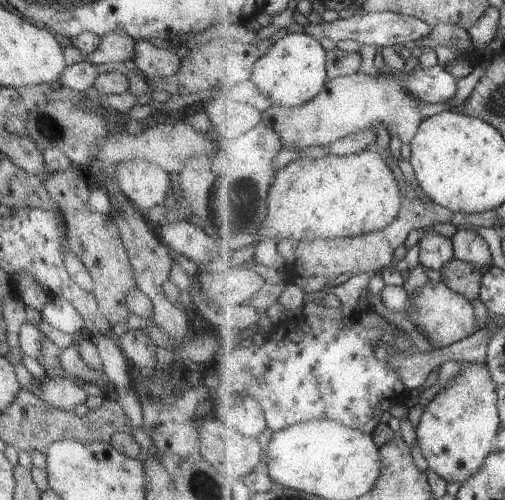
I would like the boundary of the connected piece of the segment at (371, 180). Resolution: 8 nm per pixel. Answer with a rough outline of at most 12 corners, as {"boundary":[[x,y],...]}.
{"boundary":[[377,152],[277,170],[259,236],[379,232],[401,181]]}

